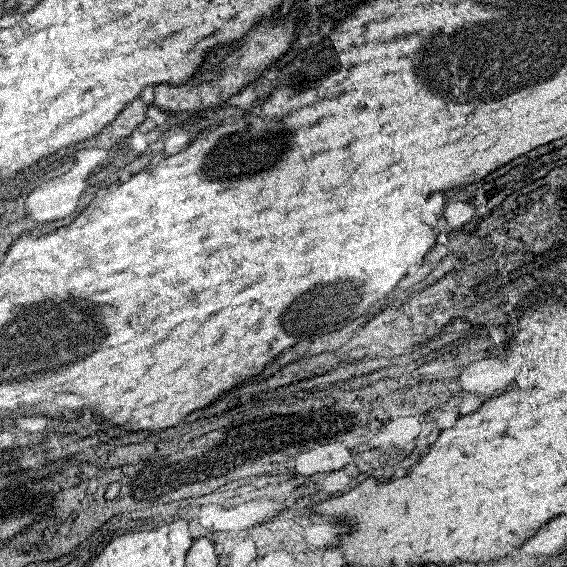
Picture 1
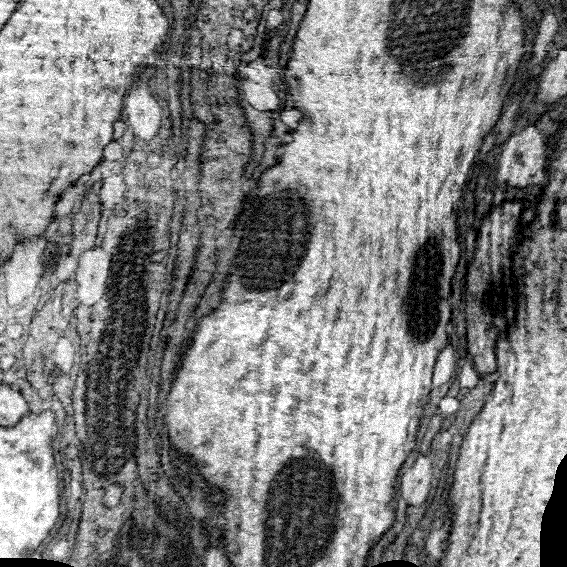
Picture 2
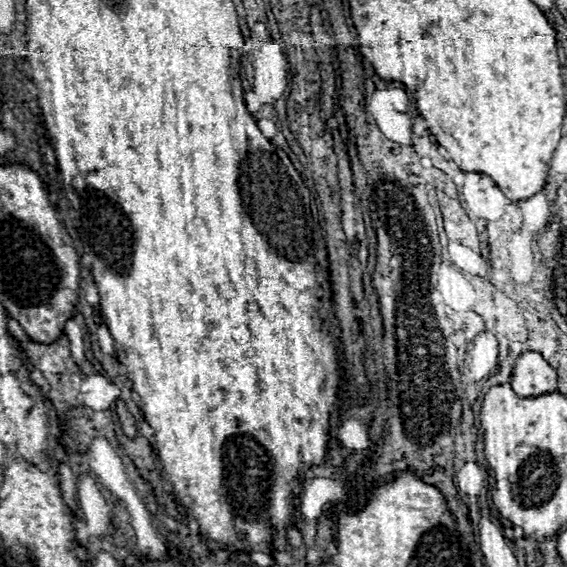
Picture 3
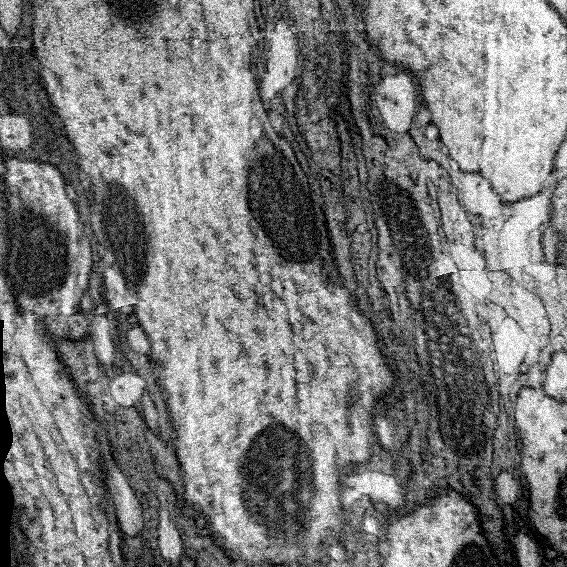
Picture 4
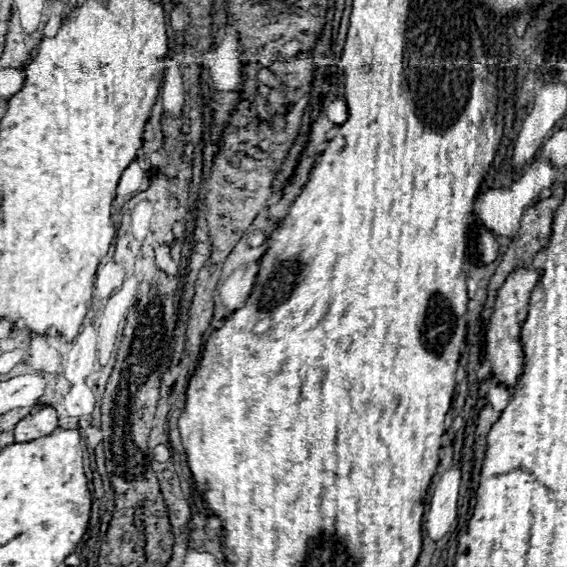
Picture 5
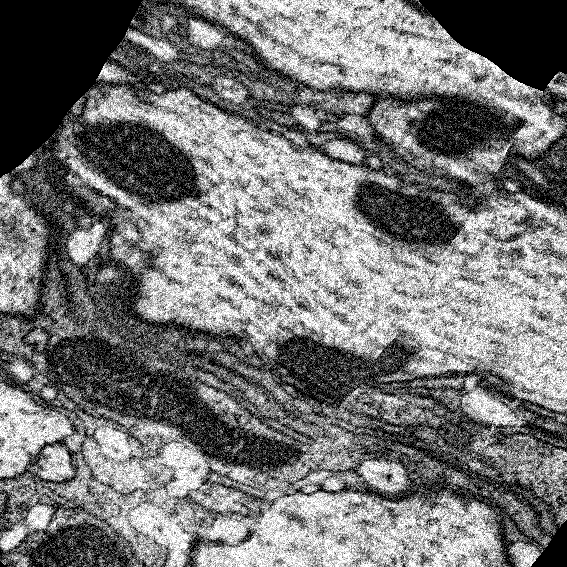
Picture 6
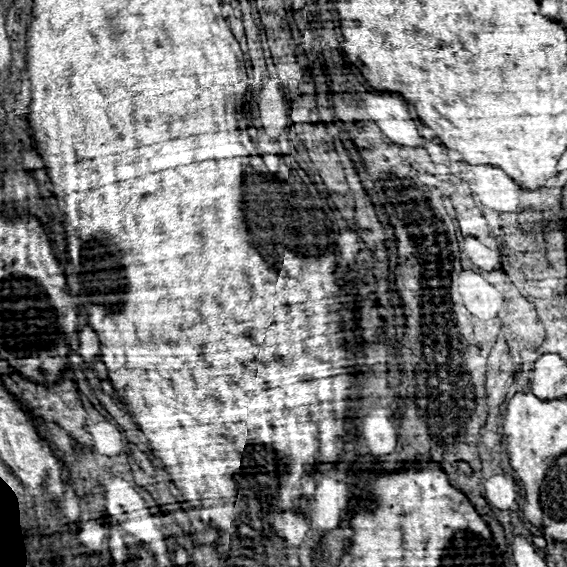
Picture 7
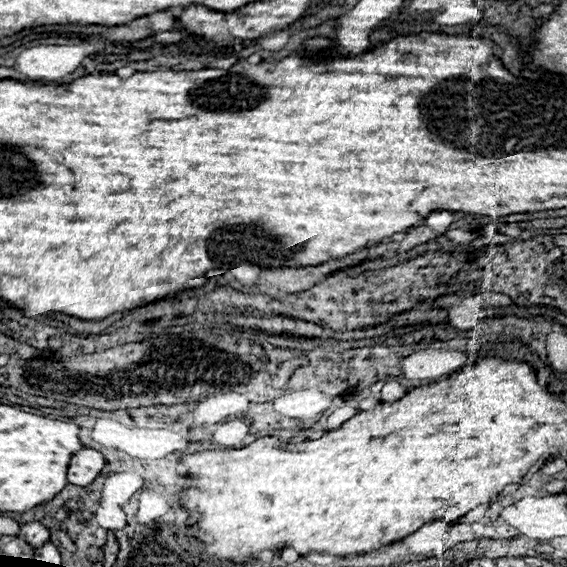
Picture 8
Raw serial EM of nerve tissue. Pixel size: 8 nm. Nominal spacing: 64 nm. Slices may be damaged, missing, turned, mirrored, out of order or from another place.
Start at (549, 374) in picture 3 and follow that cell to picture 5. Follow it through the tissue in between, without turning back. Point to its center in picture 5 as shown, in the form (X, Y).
(39, 423)

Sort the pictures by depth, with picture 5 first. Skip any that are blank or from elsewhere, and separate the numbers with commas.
5, 8, 1, 2, 6, 4, 3, 7

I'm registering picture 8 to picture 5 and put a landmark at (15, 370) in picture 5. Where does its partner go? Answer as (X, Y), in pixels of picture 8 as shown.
(137, 504)

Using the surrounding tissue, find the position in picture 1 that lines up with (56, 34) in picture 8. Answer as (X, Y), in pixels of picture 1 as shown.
(50, 165)

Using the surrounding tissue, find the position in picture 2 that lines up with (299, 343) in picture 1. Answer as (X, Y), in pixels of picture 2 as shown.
(232, 275)

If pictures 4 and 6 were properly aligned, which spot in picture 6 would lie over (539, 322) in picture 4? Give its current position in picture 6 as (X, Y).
(109, 481)

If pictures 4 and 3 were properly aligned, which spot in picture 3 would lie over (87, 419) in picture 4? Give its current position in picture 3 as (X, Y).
(57, 423)

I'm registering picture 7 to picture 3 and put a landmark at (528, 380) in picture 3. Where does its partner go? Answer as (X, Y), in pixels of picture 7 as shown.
(550, 388)

